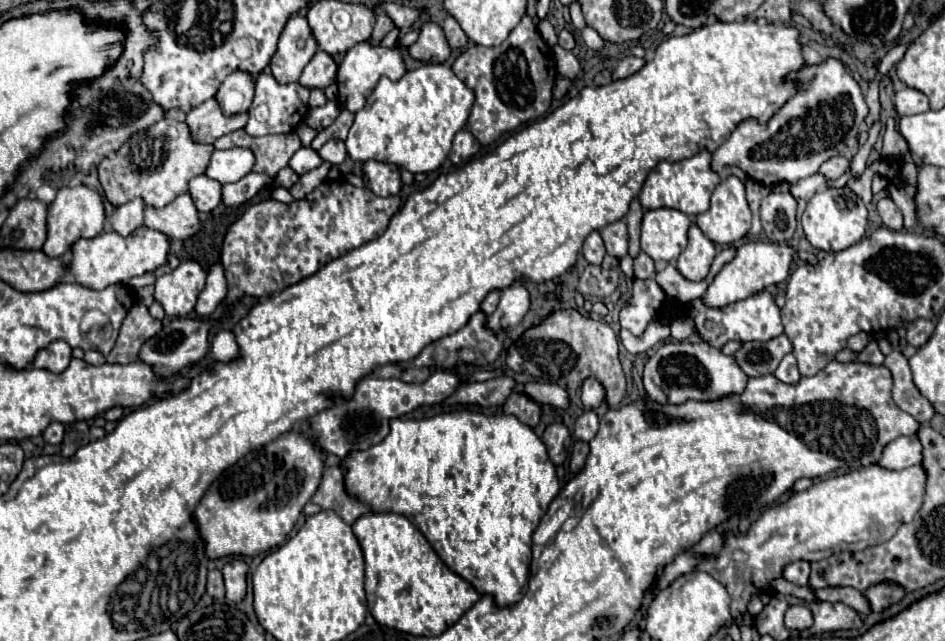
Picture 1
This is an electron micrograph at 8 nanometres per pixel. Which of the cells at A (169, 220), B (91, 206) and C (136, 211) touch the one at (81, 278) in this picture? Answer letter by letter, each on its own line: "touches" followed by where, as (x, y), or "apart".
A: touches (158, 231)
B: touches (81, 237)
C: touches (125, 235)

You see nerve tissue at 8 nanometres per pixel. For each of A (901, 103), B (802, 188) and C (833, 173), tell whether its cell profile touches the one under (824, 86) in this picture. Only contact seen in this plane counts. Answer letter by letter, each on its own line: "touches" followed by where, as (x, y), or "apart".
A: apart
B: touches (804, 178)
C: touches (828, 159)

